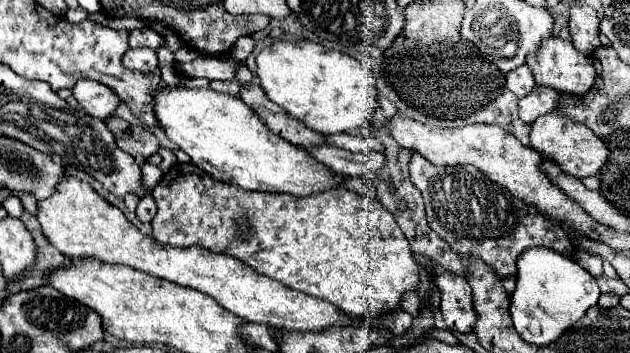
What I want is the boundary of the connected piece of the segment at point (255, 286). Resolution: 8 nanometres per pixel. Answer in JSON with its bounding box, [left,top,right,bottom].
[37,176,361,332]

